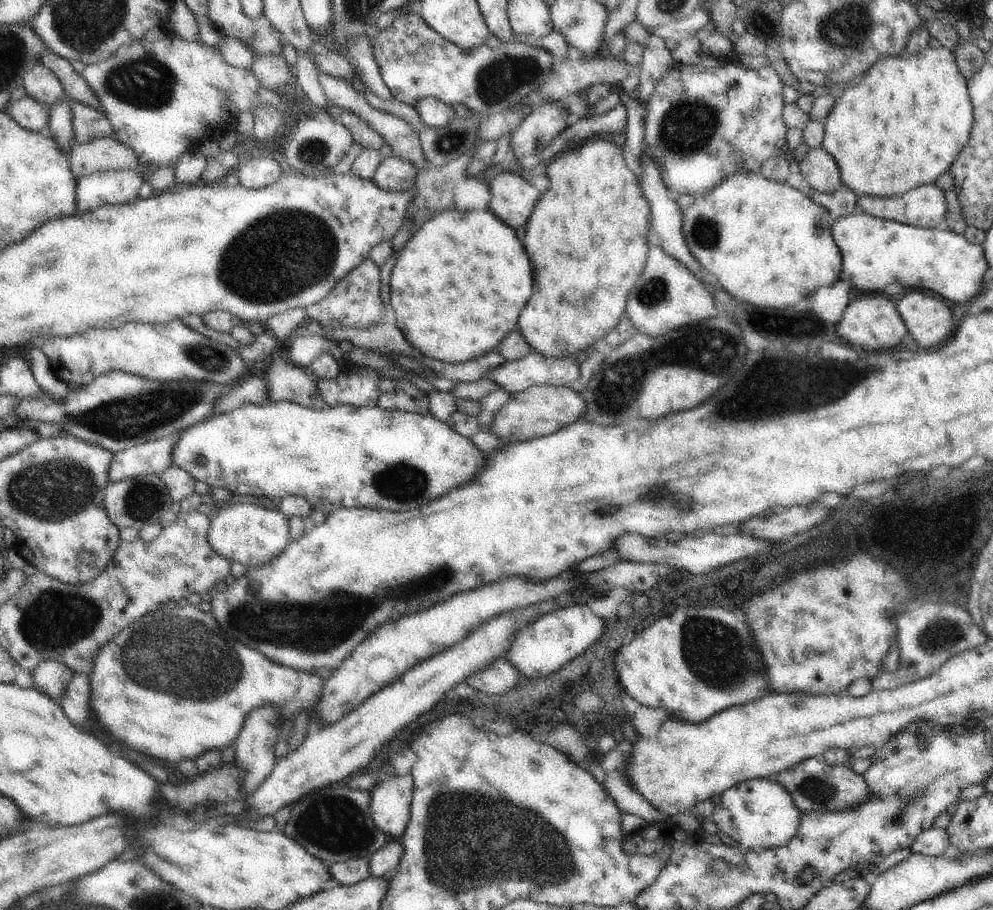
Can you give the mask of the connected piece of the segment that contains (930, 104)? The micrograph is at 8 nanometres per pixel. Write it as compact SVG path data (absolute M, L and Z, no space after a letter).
M928 47L918 56L902 55L902 58L882 58L878 64L874 64L868 72L866 78L858 86L847 85L846 89L837 95L837 101L834 103L830 114L825 118L825 133L821 146L825 151L834 157L839 171L841 172L841 182L852 192L860 195L872 195L873 197L899 197L906 194L909 190L918 188L922 185L935 183L944 172L948 172L956 155L964 148L964 145L970 140L970 133L974 124L973 106L968 92L967 80L961 73L957 62L955 61L954 50L942 47Z

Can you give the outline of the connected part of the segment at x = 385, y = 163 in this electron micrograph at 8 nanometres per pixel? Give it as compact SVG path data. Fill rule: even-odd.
M386 153L372 178L379 189L401 193L412 191L417 180L417 168L408 160Z

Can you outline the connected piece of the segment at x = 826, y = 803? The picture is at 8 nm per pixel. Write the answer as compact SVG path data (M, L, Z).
M810 757L801 761L793 769L780 773L775 778L791 793L796 806L802 813L824 812L843 813L869 800L871 794L866 779L845 765L830 766L822 758Z

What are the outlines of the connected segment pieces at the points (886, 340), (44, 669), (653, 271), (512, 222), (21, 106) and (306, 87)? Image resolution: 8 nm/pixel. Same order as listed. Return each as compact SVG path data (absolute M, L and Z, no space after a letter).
M866 293L866 296L858 298L845 308L842 322L838 324L838 336L842 336L850 344L858 344L858 348L864 350L898 348L908 333L896 304L885 294Z
M42 661L30 673L34 689L54 700L65 691L72 676L71 670L58 661Z
M650 243L644 270L628 295L625 310L625 316L634 328L640 333L659 337L684 325L714 318L717 314L716 300L701 280L662 247Z
M511 173L494 175L489 187L489 209L515 231L527 224L542 196L531 181Z
M25 96L7 104L4 112L26 130L49 134L50 107L44 106L32 97Z
M297 52L297 65L294 72L297 75L297 81L302 86L306 98L310 100L313 107L318 109L327 109L328 100L321 89L318 80L318 70L313 60L307 53Z

